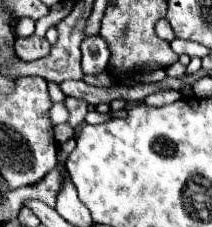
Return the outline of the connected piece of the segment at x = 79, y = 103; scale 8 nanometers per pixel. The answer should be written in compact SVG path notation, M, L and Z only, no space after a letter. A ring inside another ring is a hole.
M67 97L67 99L65 99L65 103L67 103L69 113L71 113L69 123L71 123L73 127L79 127L79 125L83 123L83 119L85 119L87 111L89 111L89 103L87 103L85 99L75 99L75 97Z

